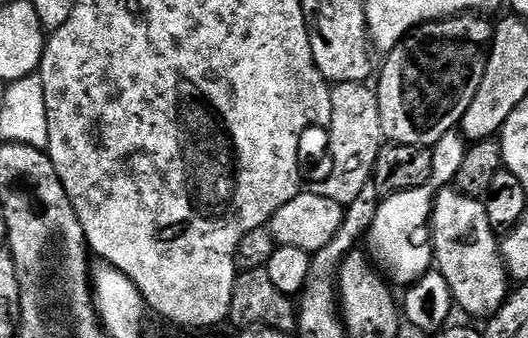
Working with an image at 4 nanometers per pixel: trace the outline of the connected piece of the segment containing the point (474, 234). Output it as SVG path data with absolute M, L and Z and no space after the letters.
M443 191L437 194L434 202L432 214L433 257L442 257L442 266L437 269L446 269L444 280L450 277L450 281L454 281L454 289L450 295L458 293L458 298L453 300L453 304L457 305L459 301L462 301L457 308L463 314L489 319L505 304L512 289L512 281L506 272L506 264L502 262L500 241L496 236L494 226L490 224L485 204L477 196L467 195L461 191L450 192Z

